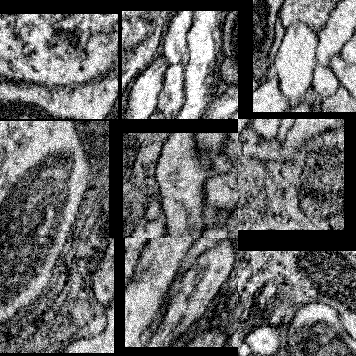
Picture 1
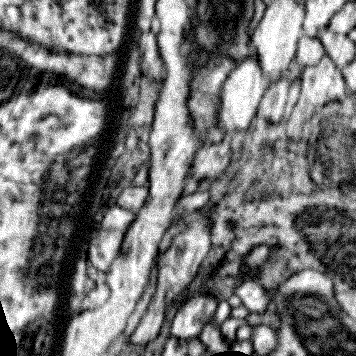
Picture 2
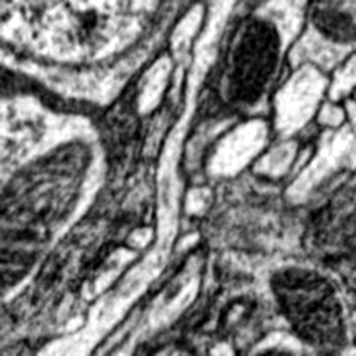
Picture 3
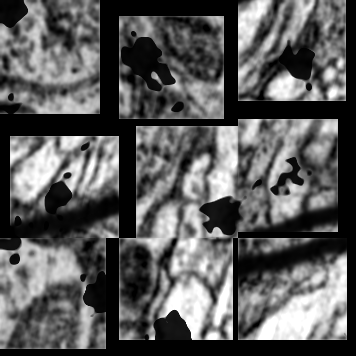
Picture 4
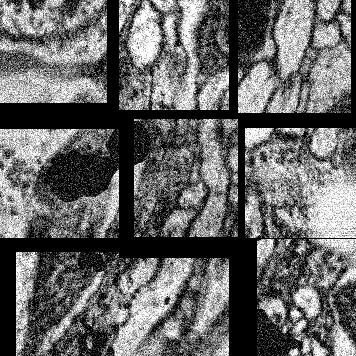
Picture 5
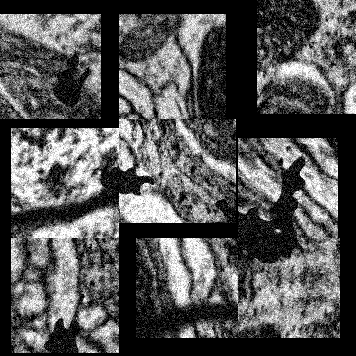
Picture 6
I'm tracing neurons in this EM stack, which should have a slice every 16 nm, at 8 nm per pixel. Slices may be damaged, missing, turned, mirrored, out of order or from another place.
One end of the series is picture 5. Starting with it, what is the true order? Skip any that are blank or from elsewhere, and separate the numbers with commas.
5, 6, 3, 2, 1, 4

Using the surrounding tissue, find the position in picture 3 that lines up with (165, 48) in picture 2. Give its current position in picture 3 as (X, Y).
(189, 87)

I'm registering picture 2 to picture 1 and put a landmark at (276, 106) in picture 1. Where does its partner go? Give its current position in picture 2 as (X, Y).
(259, 83)

